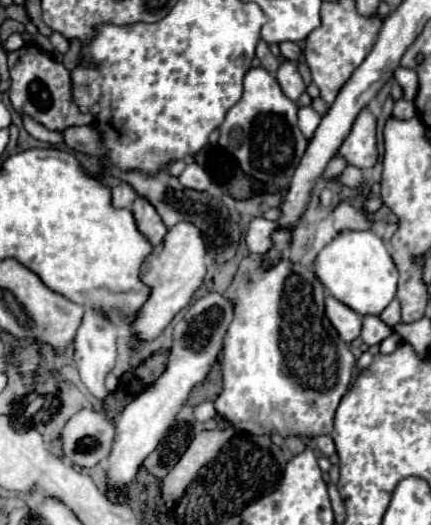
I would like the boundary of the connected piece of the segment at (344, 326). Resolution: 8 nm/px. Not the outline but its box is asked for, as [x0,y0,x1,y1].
[326,297,362,343]

